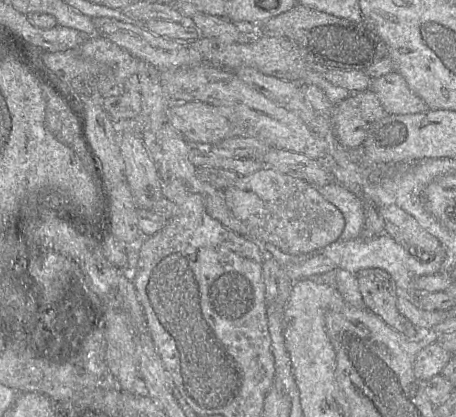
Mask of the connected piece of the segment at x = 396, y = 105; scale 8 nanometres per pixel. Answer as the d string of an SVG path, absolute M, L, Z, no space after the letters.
M397 72L373 79L370 85L388 115L422 113L429 110L426 103L409 88Z

